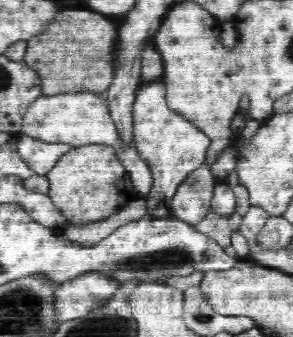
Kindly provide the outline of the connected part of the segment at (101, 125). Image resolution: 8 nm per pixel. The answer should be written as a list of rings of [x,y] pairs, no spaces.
[[[62,94],[42,96],[32,101],[23,115],[20,132],[22,135],[49,142],[69,143],[74,147],[89,144],[107,145],[116,153],[122,166],[130,173],[132,183],[145,198],[154,187],[153,172],[149,162],[145,160],[141,150],[135,146],[131,138],[125,140],[117,123],[113,121],[107,107],[107,99],[91,94]]]

